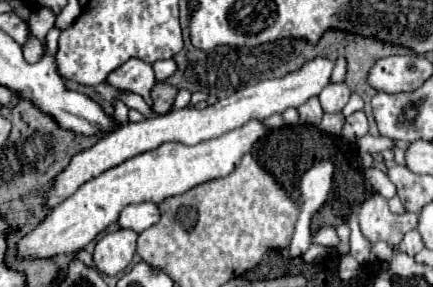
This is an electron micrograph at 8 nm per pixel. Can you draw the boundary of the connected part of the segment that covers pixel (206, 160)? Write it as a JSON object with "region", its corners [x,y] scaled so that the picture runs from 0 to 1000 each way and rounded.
{"region":[[[577,415],[559,443],[531,463],[517,463],[513,477],[480,484],[443,512],[420,498],[379,498],[351,526],[291,554],[286,568],[199,631],[171,679],[162,679],[134,721],[125,721],[125,735],[74,812],[46,833],[42,882],[51,895],[69,895],[69,889],[129,895],[139,882],[185,875],[245,791],[268,777],[277,735],[291,714],[328,707],[337,693],[370,707],[388,686],[420,679],[453,645],[531,610],[550,582],[554,554],[568,533],[577,533],[582,505],[614,463],[619,463],[619,443],[600,415]]]}

